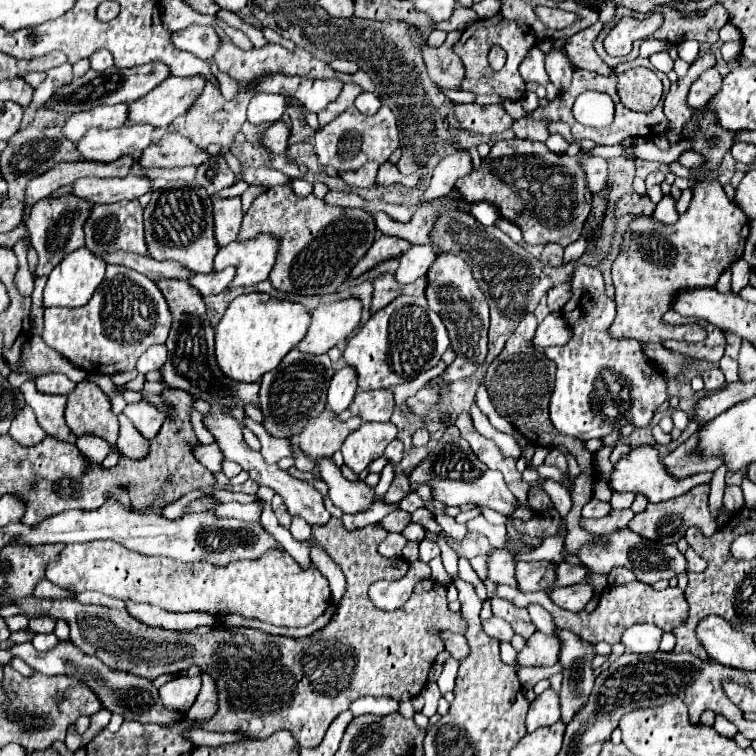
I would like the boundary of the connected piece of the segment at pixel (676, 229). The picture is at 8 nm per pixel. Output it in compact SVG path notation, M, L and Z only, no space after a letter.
M704 179L692 187L694 199L674 225L662 225L654 217L634 217L624 237L622 251L612 265L618 315L610 327L612 337L632 337L642 343L666 340L701 342L707 333L688 330L688 325L662 323L662 315L672 309L674 295L684 287L714 287L722 269L730 267L744 253L750 231L744 211L726 197L718 179Z

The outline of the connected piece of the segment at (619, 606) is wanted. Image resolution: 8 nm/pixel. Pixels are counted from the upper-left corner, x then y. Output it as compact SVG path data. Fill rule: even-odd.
M634 581L634 583L626 583L626 585L614 585L614 587L606 587L602 597L600 597L600 603L598 607L592 611L592 613L570 613L570 611L564 611L560 607L556 607L550 599L548 593L540 591L540 593L522 593L522 591L516 591L514 587L508 587L508 585L498 585L498 595L508 599L510 603L514 603L516 607L528 607L530 603L538 603L542 605L554 619L554 623L562 629L570 629L572 633L576 633L580 639L588 641L588 643L600 643L600 641L606 641L610 645L618 643L622 633L636 625L636 623L654 623L658 625L662 631L672 631L674 627L678 627L686 617L688 617L688 603L682 595L682 591L678 587L670 587L670 589L664 589L664 591L654 591L650 585L646 583L640 583L640 581Z

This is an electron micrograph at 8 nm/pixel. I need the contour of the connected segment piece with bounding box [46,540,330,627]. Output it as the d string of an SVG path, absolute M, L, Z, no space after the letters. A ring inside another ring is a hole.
M98 540L64 545L58 559L46 565L46 579L74 594L89 590L128 595L132 601L158 607L166 605L166 611L172 613L204 611L216 617L238 613L280 627L306 627L320 617L330 603L330 587L320 571L314 565L302 571L298 563L282 551L268 551L255 560L214 567L204 563L178 563L168 557L148 557L120 543Z

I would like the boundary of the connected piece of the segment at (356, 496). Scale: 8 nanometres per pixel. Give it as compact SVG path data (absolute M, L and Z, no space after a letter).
M320 459L318 471L324 483L330 487L328 495L332 503L344 513L364 513L378 499L374 489L368 487L364 481L358 481L358 483L346 481L332 459Z

